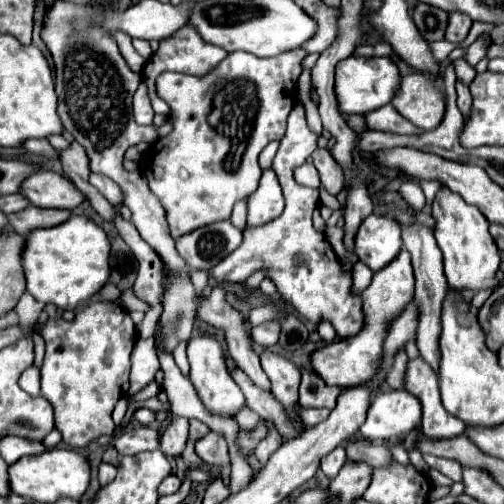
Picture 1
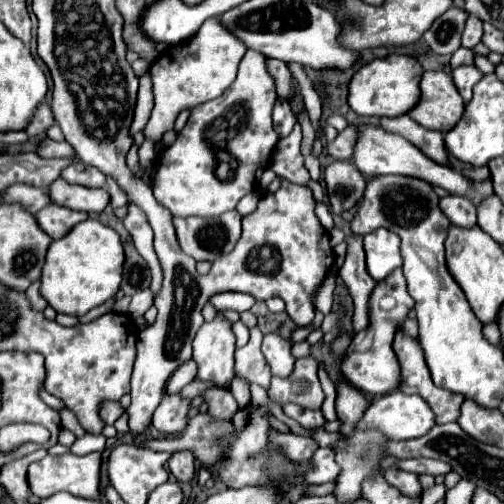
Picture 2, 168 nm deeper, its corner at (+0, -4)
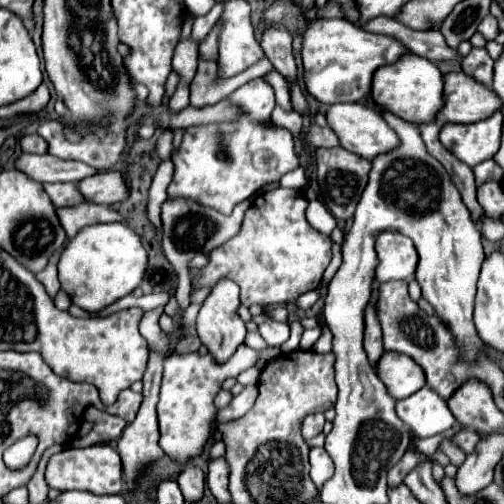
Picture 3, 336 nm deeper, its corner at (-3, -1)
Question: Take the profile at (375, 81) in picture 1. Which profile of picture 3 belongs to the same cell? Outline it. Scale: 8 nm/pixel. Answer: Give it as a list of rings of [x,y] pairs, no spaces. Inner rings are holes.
[[[414,53],[402,55],[394,65],[384,65],[374,71],[370,99],[384,111],[390,111],[404,121],[434,121],[434,115],[442,107],[442,73],[432,61],[424,57],[418,57]]]

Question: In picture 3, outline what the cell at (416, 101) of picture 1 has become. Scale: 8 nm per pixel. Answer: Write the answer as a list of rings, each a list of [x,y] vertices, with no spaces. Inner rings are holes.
[[[462,71],[444,75],[442,101],[442,109],[436,113],[440,125],[476,123],[502,107],[502,101],[490,87],[476,83]]]

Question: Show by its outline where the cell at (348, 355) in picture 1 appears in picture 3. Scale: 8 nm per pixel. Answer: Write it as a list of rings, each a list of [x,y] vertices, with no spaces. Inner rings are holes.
[[[386,351],[376,363],[376,375],[394,399],[404,399],[426,385],[424,371],[408,355]]]

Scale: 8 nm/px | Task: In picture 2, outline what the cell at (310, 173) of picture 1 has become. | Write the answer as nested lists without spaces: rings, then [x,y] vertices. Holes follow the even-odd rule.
[[[295,124],[293,132],[277,146],[271,162],[271,170],[277,176],[283,176],[285,180],[293,184],[307,184],[309,182],[309,172],[303,164],[303,156],[299,150],[301,144],[301,126]]]

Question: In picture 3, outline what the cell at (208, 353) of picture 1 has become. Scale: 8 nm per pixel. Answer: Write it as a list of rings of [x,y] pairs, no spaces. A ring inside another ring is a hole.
[[[222,279],[210,293],[210,297],[204,301],[198,319],[196,319],[196,331],[198,337],[202,341],[202,345],[208,349],[208,353],[214,357],[216,363],[224,363],[232,357],[232,353],[238,349],[238,345],[242,345],[244,335],[246,335],[246,327],[244,321],[238,317],[238,307],[240,307],[240,289],[234,281],[230,279]]]

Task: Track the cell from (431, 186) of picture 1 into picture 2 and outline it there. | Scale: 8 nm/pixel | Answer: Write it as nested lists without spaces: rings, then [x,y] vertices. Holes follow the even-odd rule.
[[[447,196],[447,198],[441,198],[439,206],[441,206],[441,210],[449,216],[449,220],[455,226],[473,228],[477,224],[475,204],[469,202],[467,198],[463,198],[463,196]]]

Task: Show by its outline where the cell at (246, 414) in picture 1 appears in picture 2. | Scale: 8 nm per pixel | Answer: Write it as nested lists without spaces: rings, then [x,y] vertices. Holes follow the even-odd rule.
[[[235,378],[235,380],[231,382],[229,392],[235,396],[235,400],[237,400],[237,404],[239,404],[241,408],[245,408],[245,406],[251,402],[251,396],[249,396],[249,384],[247,384],[245,380],[241,380],[241,378]]]

